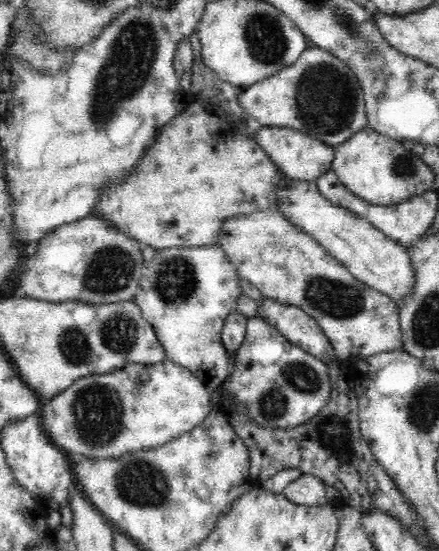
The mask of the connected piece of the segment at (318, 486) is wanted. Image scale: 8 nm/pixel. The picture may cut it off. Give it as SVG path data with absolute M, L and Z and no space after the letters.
M304 473L282 493L290 502L302 506L324 506L328 503L325 483L312 474Z

